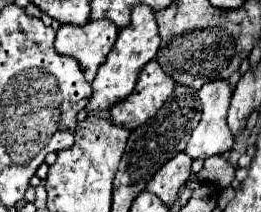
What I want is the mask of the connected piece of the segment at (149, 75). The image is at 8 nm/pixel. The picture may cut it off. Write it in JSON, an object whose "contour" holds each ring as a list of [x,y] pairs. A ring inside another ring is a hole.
{"contour":[[[157,60],[147,62],[139,74],[133,94],[125,102],[109,110],[111,120],[117,126],[135,130],[163,106],[163,102],[173,94],[173,88],[175,88],[173,78],[161,70],[159,62]]]}

